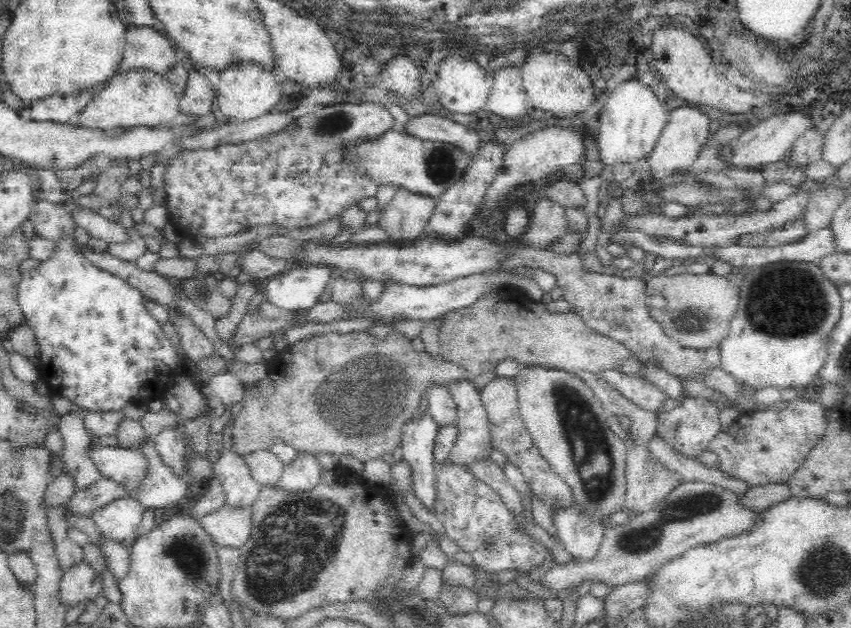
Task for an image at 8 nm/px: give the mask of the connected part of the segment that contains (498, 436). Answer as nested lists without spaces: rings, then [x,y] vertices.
[[[497,376],[481,390],[481,403],[490,423],[493,448],[504,453],[508,461],[518,468],[529,489],[534,491],[545,505],[550,498],[560,498],[562,501],[574,503],[567,485],[553,469],[548,467],[546,458],[542,457],[539,448],[534,444],[533,438],[520,416],[517,396],[517,383],[514,378],[510,377]]]

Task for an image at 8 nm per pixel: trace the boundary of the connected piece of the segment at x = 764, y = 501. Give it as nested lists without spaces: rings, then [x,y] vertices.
[[[769,483],[761,486],[748,487],[744,495],[739,496],[738,503],[744,509],[758,513],[766,510],[780,500],[788,499],[790,492],[786,483]]]

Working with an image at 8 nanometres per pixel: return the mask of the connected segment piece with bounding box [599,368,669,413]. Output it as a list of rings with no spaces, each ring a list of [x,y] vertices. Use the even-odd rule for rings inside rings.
[[[606,368],[599,372],[599,375],[612,388],[623,393],[634,405],[653,413],[660,412],[660,408],[666,404],[666,400],[669,398],[657,386],[638,380],[638,377],[622,376],[622,373],[615,368]]]

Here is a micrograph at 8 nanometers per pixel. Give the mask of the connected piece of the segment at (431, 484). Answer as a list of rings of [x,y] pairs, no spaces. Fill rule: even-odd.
[[[427,414],[421,419],[414,418],[414,420],[405,426],[405,432],[401,442],[401,448],[404,454],[403,463],[409,469],[410,490],[420,500],[420,504],[424,506],[424,510],[428,510],[432,516],[437,516],[437,502],[440,501],[441,497],[440,489],[438,489],[437,469],[439,464],[434,457],[438,429],[438,425]]]

